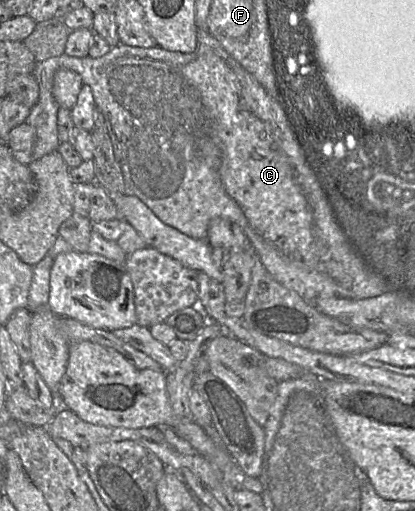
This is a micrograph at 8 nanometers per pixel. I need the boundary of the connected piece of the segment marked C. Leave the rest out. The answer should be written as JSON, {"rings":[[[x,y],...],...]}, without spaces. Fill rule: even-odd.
{"rings":[[[197,30],[197,48],[192,53],[172,52],[158,46],[140,48],[119,44],[112,47],[107,54],[100,58],[94,59],[89,56],[75,58],[63,54],[37,62],[32,75],[39,85],[39,100],[30,109],[25,121],[26,124],[32,125],[36,130],[33,159],[58,151],[61,143],[57,124],[60,106],[52,94],[54,75],[60,69],[69,69],[78,73],[82,78],[83,84],[91,88],[96,107],[104,115],[108,135],[114,148],[114,155],[124,177],[126,194],[136,196],[166,225],[191,238],[207,240],[208,228],[213,219],[220,217],[236,223],[242,228],[255,249],[261,264],[274,280],[282,286],[295,291],[307,304],[314,307],[316,307],[317,298],[339,297],[359,300],[376,297],[392,290],[387,281],[375,272],[355,251],[338,224],[327,197],[305,161],[297,136],[287,120],[279,99],[272,97],[256,78],[234,60],[207,31]]]}

